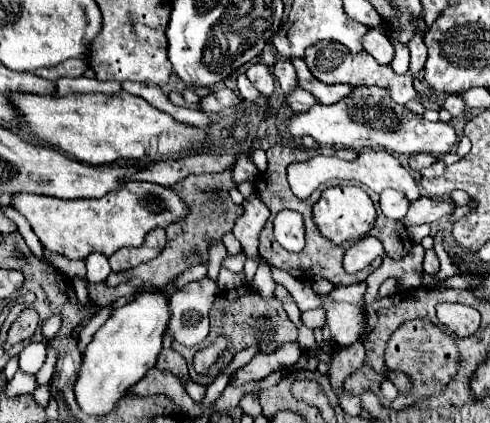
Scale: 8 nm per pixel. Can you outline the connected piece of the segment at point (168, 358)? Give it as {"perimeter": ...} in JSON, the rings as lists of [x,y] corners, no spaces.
{"perimeter":[[[163,349],[161,355],[159,355],[159,359],[157,359],[157,365],[155,365],[155,367],[161,369],[161,371],[171,371],[171,373],[173,373],[175,377],[179,377],[179,381],[183,381],[183,383],[189,381],[187,363],[185,363],[185,359],[183,359],[177,351],[173,351],[173,349]]]}

